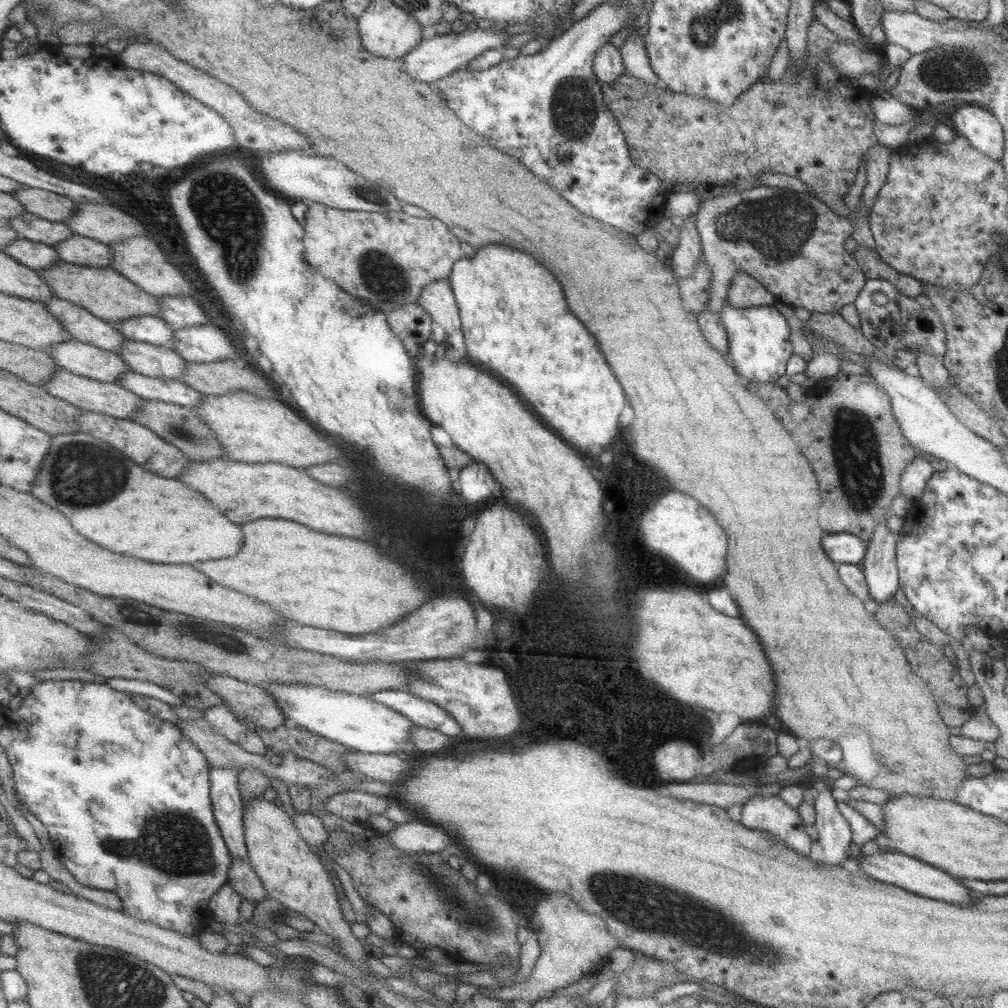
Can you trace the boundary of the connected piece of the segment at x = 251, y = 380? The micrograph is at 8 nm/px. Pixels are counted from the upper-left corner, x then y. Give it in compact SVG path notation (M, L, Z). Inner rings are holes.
M238 359L213 363L190 363L187 375L181 381L197 388L206 395L225 395L234 391L250 391L262 398L276 399L280 394L268 378L244 368Z

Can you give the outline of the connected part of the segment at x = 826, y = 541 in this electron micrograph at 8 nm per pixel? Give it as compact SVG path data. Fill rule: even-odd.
M842 532L827 533L822 537L821 545L826 550L826 556L836 564L860 564L867 552L867 543L859 536Z

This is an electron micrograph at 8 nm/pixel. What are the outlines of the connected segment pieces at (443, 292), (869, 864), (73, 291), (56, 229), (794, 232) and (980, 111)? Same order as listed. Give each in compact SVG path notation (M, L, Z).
M450 278L429 284L419 302L445 329L446 341L452 338L454 332L463 330L461 305Z
M878 848L873 853L862 853L859 867L862 870L861 872L871 879L894 885L922 896L926 895L931 899L965 905L966 903L973 903L976 898L976 896L973 896L973 892L970 892L957 877L898 850L886 851Z
M62 259L53 267L38 271L49 281L58 297L71 300L113 324L137 316L161 316L159 297L146 292L142 285L114 268L78 265Z
M30 211L8 221L24 238L54 246L76 234L65 222L51 221Z
M758 184L740 192L701 201L694 217L701 236L704 260L707 267L711 268L709 297L705 309L697 316L697 321L708 342L726 356L728 361L729 340L720 316L727 304L730 283L739 272L755 278L778 300L793 305L794 308L806 308L810 312L824 314L840 313L844 304L855 302L868 279L853 255L844 249L844 241L853 234L855 224L848 217L842 218L832 212L826 203L810 193Z
M968 104L952 114L958 134L965 136L974 148L1000 162L1004 148L1004 131L1000 122L984 106Z

